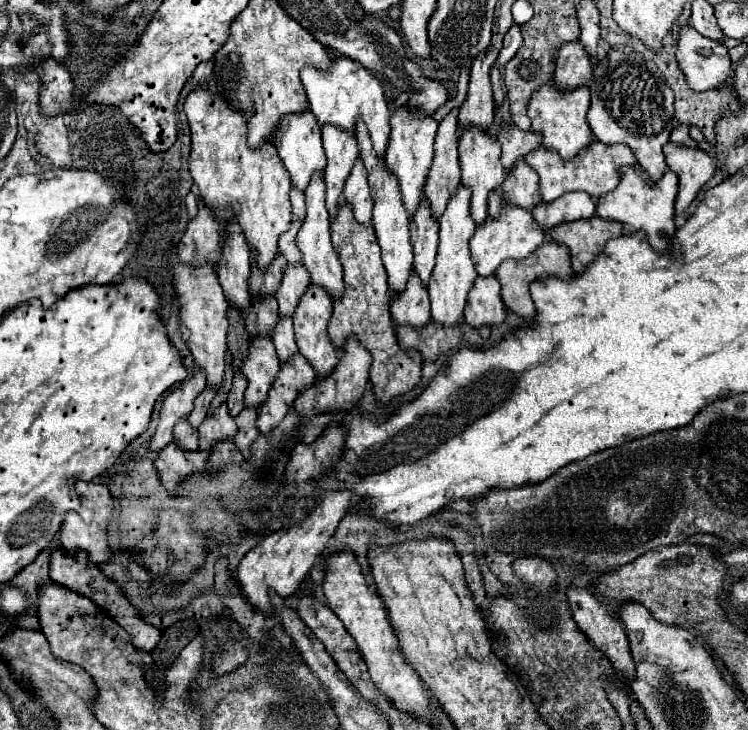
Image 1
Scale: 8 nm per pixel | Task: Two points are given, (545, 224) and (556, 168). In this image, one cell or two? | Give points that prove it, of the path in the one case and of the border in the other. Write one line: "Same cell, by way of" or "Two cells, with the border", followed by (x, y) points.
Two cells, with the border (542, 202), (550, 203), (555, 201), (555, 199), (559, 199), (561, 195), (579, 191), (584, 191), (596, 200)

